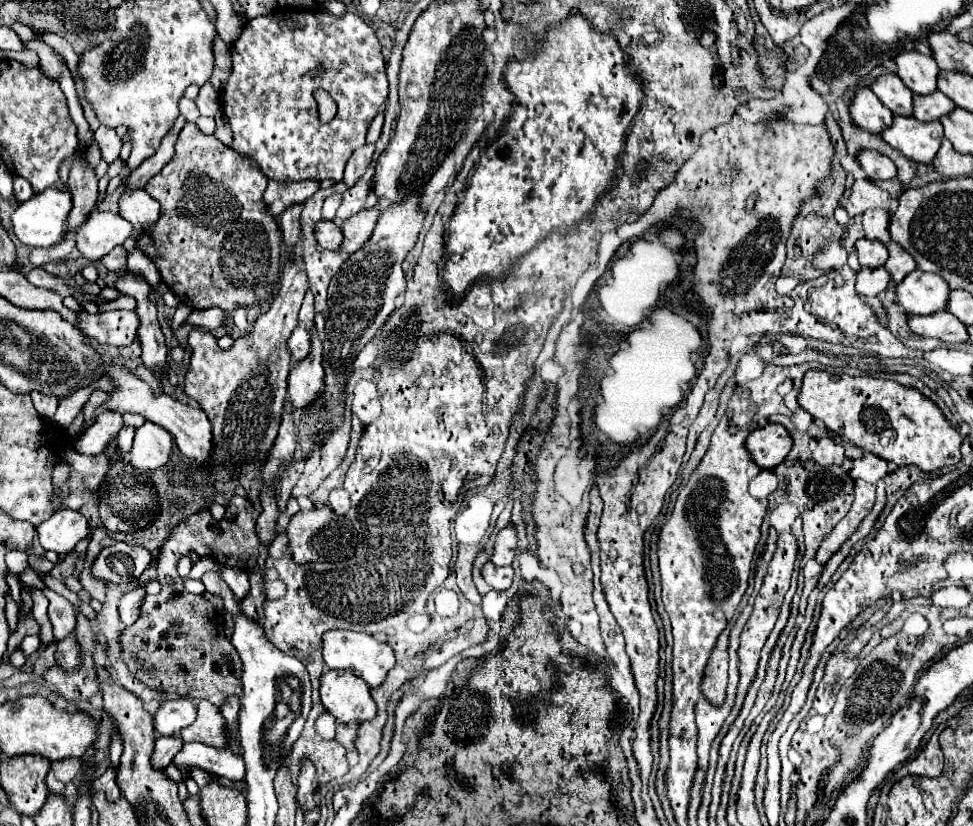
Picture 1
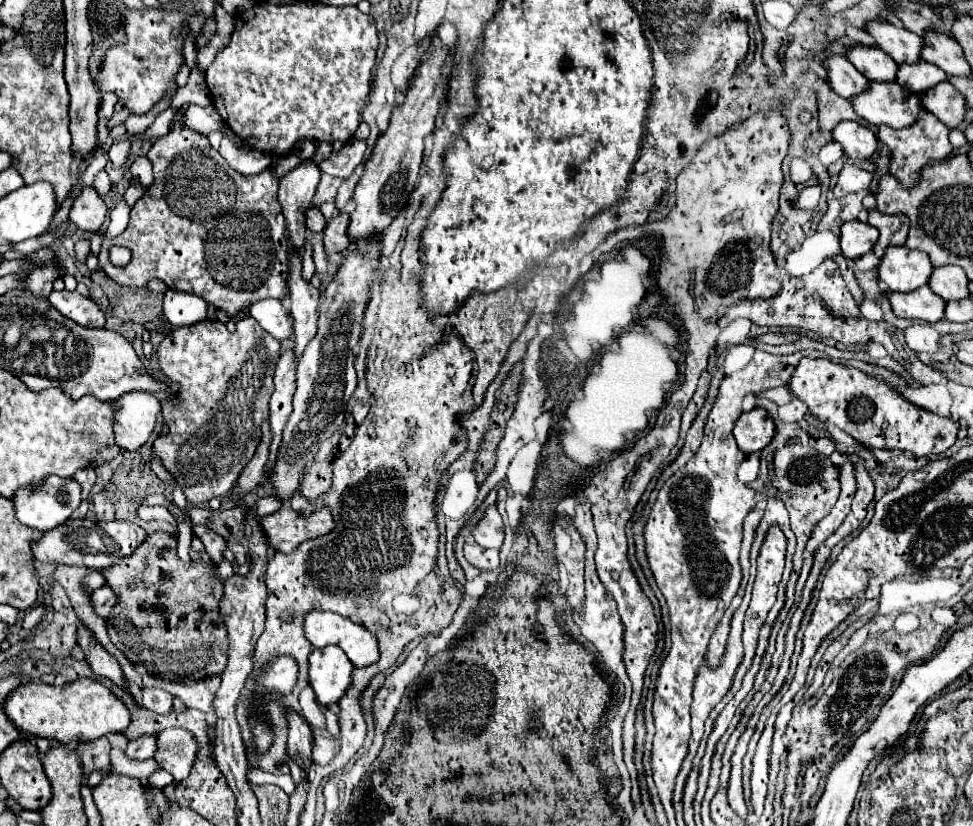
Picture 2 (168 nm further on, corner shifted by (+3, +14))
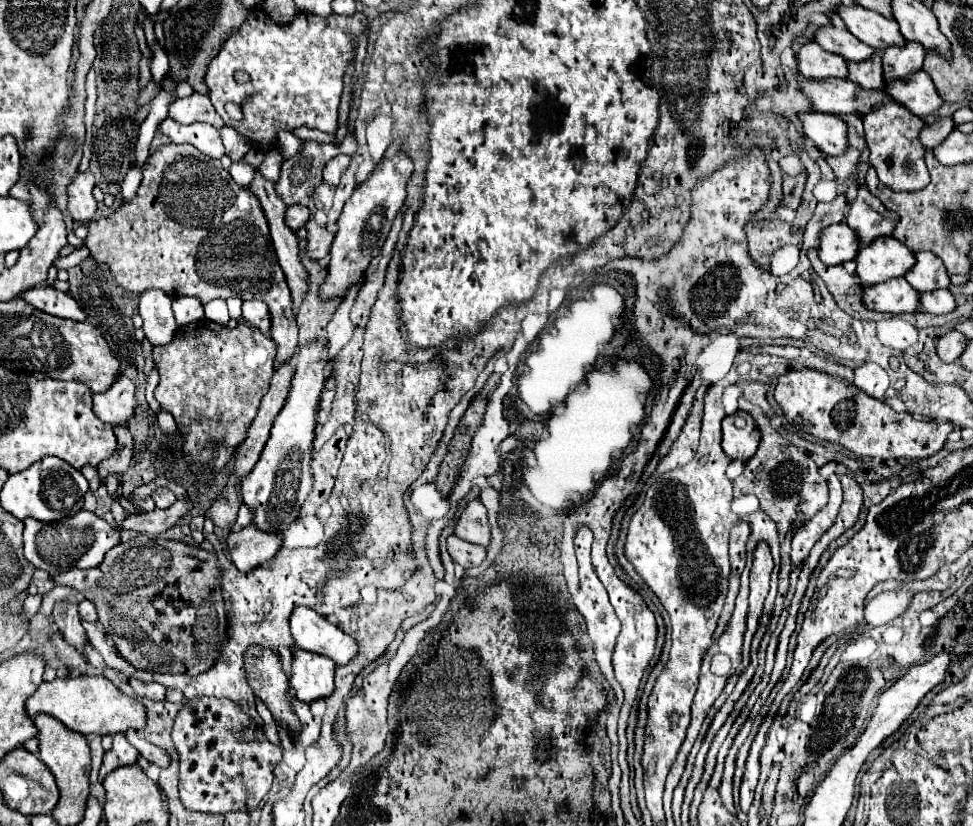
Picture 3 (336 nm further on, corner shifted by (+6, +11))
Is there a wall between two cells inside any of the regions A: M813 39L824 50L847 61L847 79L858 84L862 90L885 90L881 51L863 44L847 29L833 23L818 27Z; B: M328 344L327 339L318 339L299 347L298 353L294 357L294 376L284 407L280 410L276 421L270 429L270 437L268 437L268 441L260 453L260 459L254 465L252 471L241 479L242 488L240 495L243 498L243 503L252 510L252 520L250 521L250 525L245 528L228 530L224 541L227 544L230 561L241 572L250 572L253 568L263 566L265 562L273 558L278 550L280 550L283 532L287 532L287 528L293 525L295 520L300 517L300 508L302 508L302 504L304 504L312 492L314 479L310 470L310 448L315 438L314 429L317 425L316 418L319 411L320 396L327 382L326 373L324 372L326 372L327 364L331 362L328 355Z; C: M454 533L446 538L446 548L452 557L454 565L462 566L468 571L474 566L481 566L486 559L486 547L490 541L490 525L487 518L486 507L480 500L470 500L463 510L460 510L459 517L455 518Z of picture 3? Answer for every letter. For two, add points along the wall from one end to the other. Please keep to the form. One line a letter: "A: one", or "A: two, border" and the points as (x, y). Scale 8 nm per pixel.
A: two, border (874, 48), (868, 59), (847, 61)
B: two, border (250, 525), (252, 524), (262, 531), (279, 533), (281, 535)
C: two, border (452, 533), (465, 541), (477, 543), (485, 547)

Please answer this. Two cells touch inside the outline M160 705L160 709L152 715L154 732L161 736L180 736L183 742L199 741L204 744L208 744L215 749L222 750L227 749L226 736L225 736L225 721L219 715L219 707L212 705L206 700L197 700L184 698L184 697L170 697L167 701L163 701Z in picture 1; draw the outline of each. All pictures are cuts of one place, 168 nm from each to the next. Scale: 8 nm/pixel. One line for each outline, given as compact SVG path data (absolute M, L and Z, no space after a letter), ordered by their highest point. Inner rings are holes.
M170 697L152 715L154 732L161 736L179 736L183 727L188 727L196 717L196 701L184 697Z
M206 700L196 701L196 717L179 734L183 742L199 741L215 749L227 749L225 721L219 715L219 707Z

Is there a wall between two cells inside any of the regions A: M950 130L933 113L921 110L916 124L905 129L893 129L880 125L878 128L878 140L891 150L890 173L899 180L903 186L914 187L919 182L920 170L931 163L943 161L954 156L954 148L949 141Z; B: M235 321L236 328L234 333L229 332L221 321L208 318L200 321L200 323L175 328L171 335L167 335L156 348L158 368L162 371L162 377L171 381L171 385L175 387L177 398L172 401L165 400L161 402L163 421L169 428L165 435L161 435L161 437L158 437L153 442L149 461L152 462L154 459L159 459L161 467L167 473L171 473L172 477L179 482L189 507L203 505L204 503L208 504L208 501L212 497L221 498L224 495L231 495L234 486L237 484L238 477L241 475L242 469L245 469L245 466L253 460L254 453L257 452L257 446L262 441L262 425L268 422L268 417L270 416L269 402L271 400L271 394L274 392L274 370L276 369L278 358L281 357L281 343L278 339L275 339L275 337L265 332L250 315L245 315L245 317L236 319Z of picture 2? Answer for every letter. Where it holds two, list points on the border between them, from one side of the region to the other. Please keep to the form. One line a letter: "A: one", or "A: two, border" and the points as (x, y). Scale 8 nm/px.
A: one
B: one

